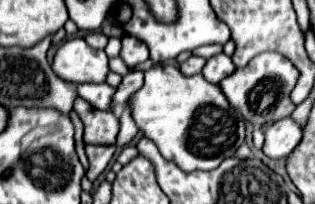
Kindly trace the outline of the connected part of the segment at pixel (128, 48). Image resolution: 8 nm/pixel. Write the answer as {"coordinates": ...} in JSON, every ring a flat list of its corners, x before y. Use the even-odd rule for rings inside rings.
{"coordinates":[[126,35,126,37,122,37,122,53,120,53,120,57,124,59,124,63,128,67,136,67,136,65,144,63,150,57,150,53,148,53,148,47,144,43,136,41,136,37]]}

